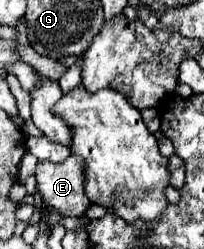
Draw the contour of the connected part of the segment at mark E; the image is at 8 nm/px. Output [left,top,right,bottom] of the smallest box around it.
[35,156,91,216]

